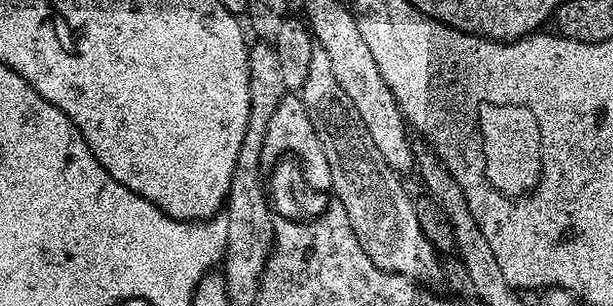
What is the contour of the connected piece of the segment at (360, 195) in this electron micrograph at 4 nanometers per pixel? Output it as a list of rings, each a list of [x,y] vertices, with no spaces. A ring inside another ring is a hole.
[[[313,46],[310,77],[306,77],[306,85],[302,85],[298,94],[304,103],[306,117],[310,117],[310,125],[314,125],[314,133],[318,133],[318,141],[322,141],[322,153],[326,153],[326,162],[330,165],[331,194],[335,202],[346,209],[354,237],[358,237],[358,245],[362,245],[366,257],[370,257],[378,269],[405,275],[421,285],[438,282],[441,256],[436,247],[426,241],[422,225],[418,225],[413,196],[408,196],[398,172],[386,165],[366,125],[362,125],[358,109],[354,109],[350,97],[346,97],[346,89],[338,85],[326,49]]]

